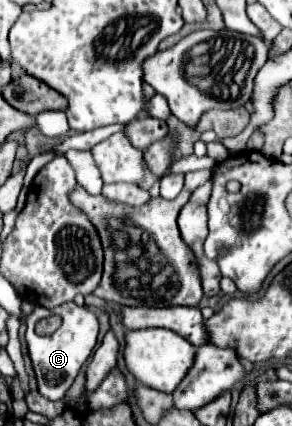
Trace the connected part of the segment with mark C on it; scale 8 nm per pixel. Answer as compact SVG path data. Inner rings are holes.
M66 302L62 306L56 306L54 310L46 310L42 306L36 306L34 312L26 320L28 332L26 332L26 344L28 344L28 356L32 360L32 368L36 372L36 382L38 382L38 392L48 398L48 400L62 400L66 396L66 390L74 382L80 366L94 351L99 333L99 322L96 316L82 308L76 306L74 302ZM60 314L62 316L62 326L52 334L52 336L38 336L34 332L34 326L40 318Z

